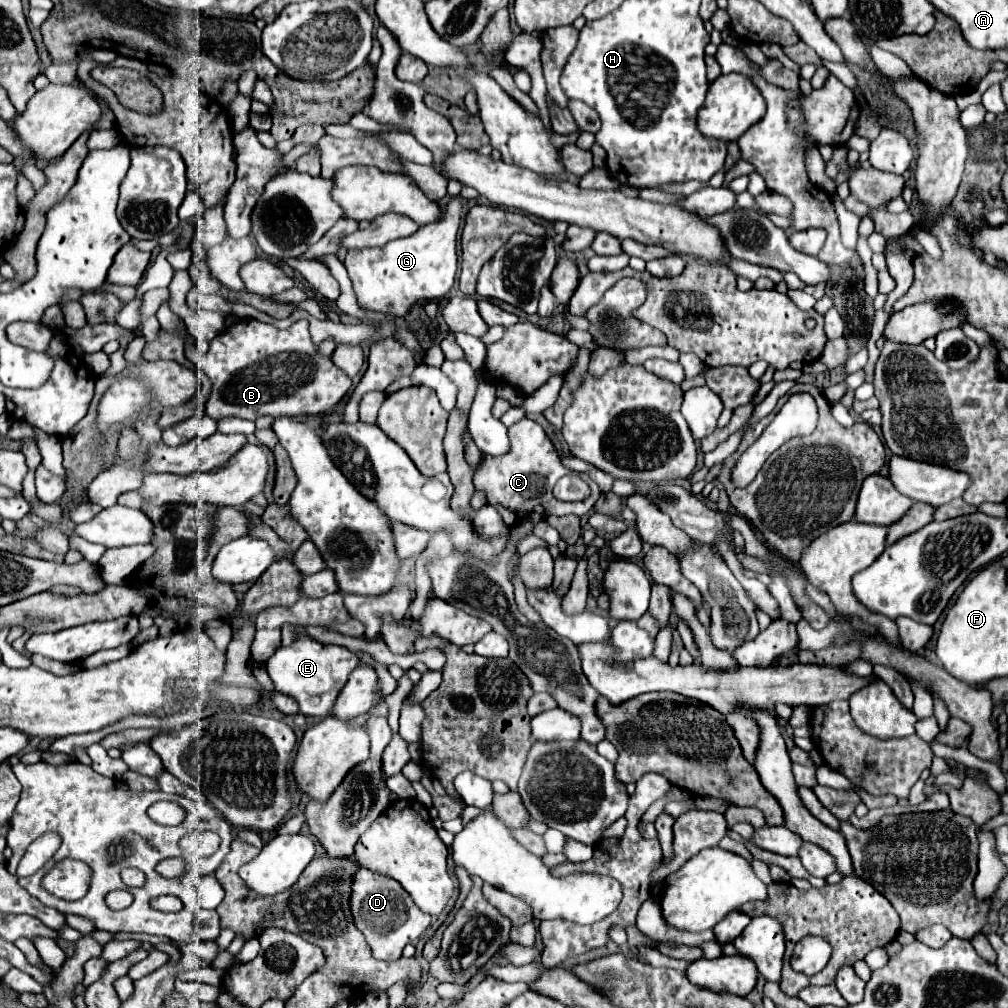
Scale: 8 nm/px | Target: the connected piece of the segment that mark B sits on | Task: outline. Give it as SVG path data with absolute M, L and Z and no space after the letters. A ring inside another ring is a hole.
M241 320L225 328L217 338L213 338L207 354L199 358L199 366L213 380L213 392L207 402L207 416L219 420L225 416L239 416L247 420L257 420L261 416L281 418L281 416L305 416L319 414L333 408L351 388L351 378L339 370L331 358L323 356L313 344L309 334L309 320L297 320L289 328L279 330L271 324L259 320Z

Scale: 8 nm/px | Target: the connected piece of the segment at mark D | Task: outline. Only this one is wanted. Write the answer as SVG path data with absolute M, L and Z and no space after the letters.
M359 868L351 882L351 898L349 898L351 914L355 926L363 932L367 944L371 946L371 952L377 960L393 962L401 958L401 952L405 944L417 944L419 936L429 928L431 916L417 908L417 904L401 890L393 878L383 874L373 874L371 870Z

